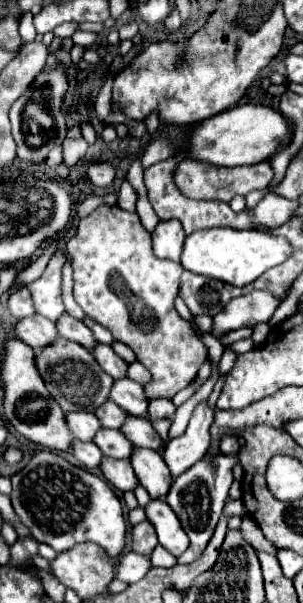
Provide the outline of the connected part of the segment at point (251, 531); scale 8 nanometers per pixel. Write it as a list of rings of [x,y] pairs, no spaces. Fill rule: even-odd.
[[[249,515],[243,517],[241,533],[243,533],[245,541],[251,543],[253,547],[257,547],[257,549],[265,549],[265,551],[269,551],[269,553],[275,553],[275,551],[277,551],[277,549],[273,549],[273,545],[265,539],[265,535],[263,535],[261,529],[259,529],[259,525],[257,525]]]

